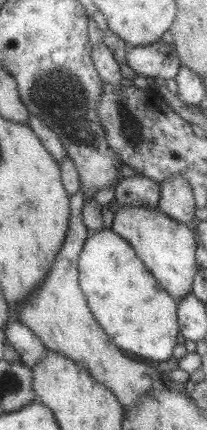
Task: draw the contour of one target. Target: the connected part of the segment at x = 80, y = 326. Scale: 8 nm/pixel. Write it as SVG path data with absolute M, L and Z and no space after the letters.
M78 191L70 196L70 218L61 249L57 251L53 265L41 285L21 301L17 320L33 331L47 351L65 355L67 359L83 367L97 383L103 383L109 392L117 397L123 410L127 411L137 403L135 402L137 397L149 393L157 382L163 379L163 376L161 370L135 362L121 354L121 349L111 342L89 311L87 301L78 284L79 271L77 271L78 256L84 240L90 234L82 222L83 195L84 192Z

